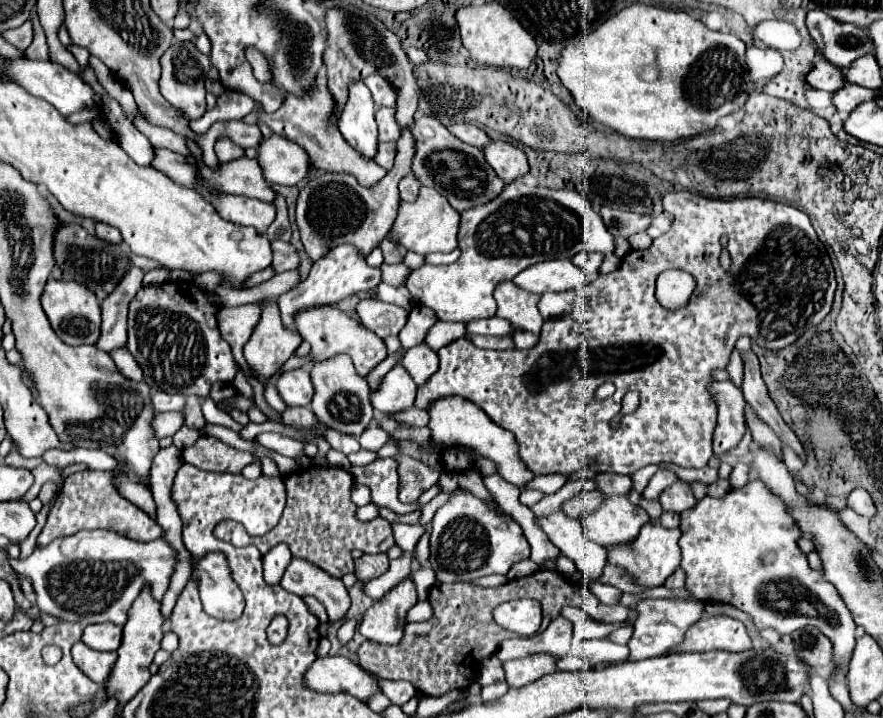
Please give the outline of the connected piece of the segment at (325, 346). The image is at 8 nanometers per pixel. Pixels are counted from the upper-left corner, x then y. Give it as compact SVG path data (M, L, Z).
M313 307L313 309L301 311L295 317L295 325L299 335L313 345L311 347L313 361L321 361L337 353L347 353L353 359L357 375L367 377L367 373L373 371L387 357L387 347L383 339L379 339L371 329L363 327L359 321L355 321L351 315L347 315L337 307Z

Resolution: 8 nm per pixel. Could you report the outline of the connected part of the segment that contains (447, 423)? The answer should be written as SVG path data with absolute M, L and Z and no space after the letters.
M459 397L439 399L439 403L435 403L435 407L431 407L429 417L431 417L429 429L433 433L433 443L437 447L469 445L469 447L477 449L481 455L493 459L499 465L499 475L517 487L523 487L527 481L531 481L535 477L533 471L523 467L523 459L519 459L519 445L515 443L515 437L507 429L491 423L491 419L485 415L485 411L481 407L475 407L471 401L459 399Z

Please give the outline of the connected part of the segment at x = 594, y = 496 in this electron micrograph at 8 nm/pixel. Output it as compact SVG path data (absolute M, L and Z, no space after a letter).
M599 489L595 491L585 491L575 495L571 501L567 501L563 505L563 513L567 513L569 517L583 517L587 515L587 511L595 511L603 505L603 493Z

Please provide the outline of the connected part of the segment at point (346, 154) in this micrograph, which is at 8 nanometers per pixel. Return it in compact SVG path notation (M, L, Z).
M323 81L315 83L315 91L311 91L311 95L289 95L285 97L283 105L275 113L253 111L243 121L245 123L259 123L259 121L267 123L275 135L287 137L289 141L295 141L299 147L303 147L309 153L315 169L351 173L353 177L357 177L359 185L363 187L373 187L387 173L373 159L363 159L363 155L359 155L353 147L347 145L347 141L343 139L337 127L337 103L333 103L333 95Z

